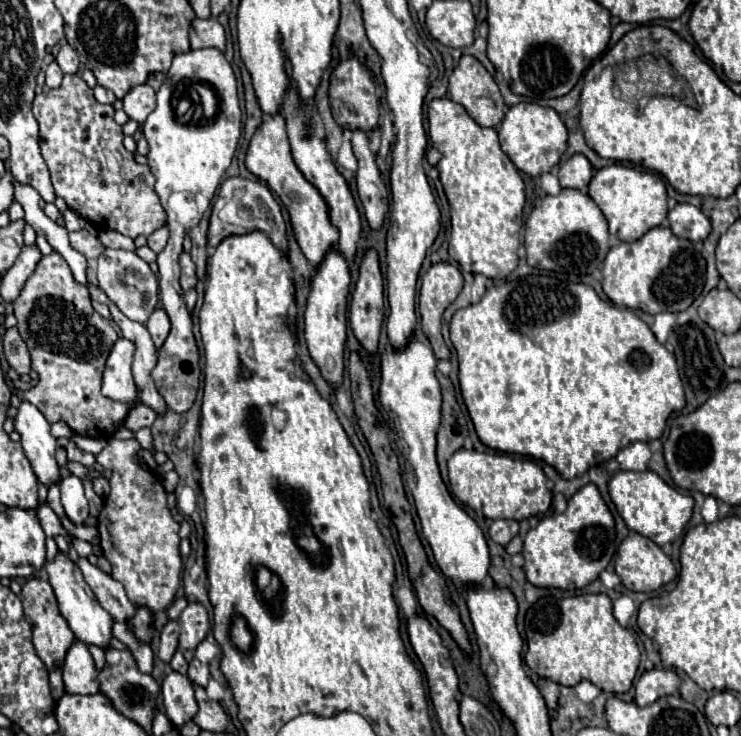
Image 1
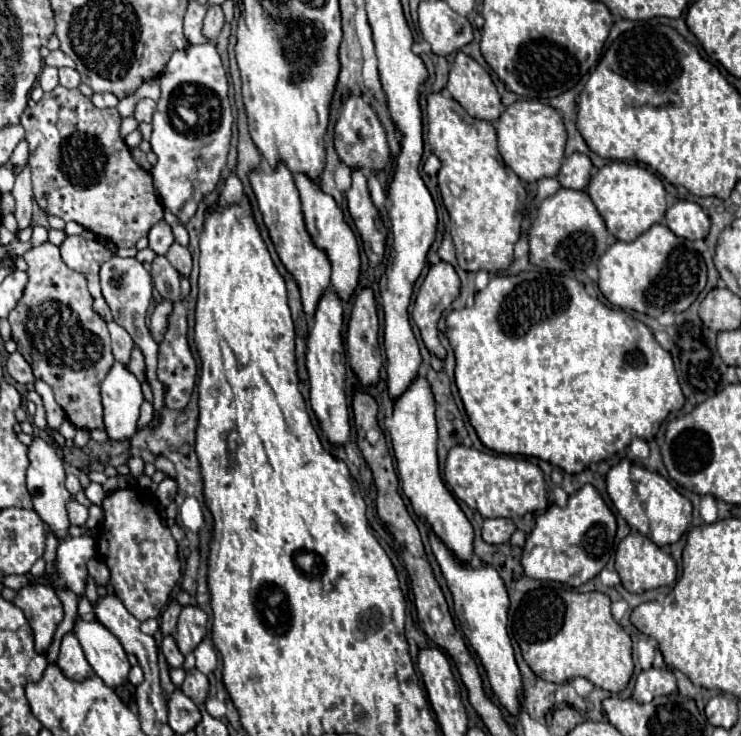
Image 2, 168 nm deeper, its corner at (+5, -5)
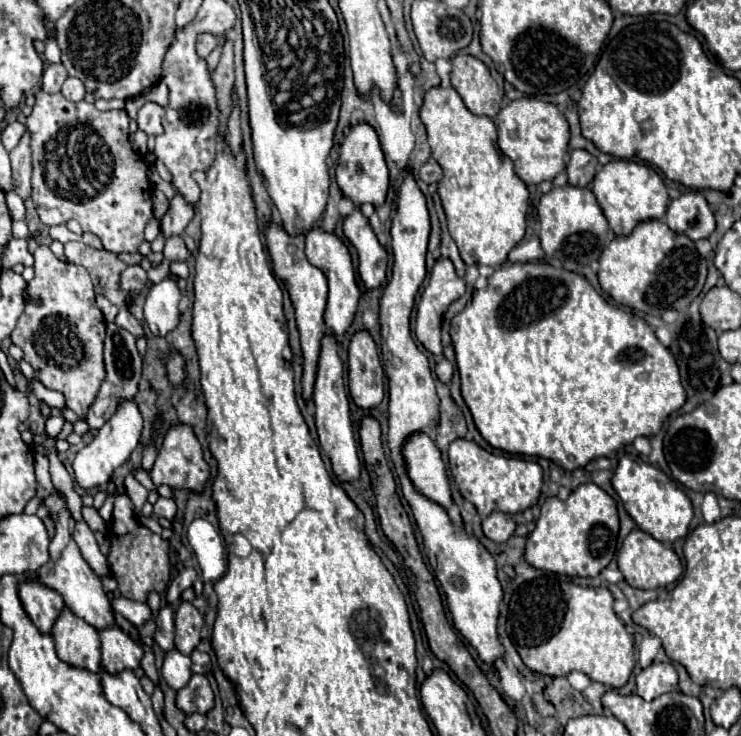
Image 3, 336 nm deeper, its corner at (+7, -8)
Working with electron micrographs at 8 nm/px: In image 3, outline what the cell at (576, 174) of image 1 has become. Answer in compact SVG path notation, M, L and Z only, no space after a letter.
M573 150L567 162L567 176L571 186L589 186L597 172L597 158L587 150Z

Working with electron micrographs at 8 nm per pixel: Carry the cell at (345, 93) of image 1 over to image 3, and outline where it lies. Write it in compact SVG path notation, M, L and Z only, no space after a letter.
M361 122L357 126L351 128L351 132L347 134L341 150L339 150L339 164L337 164L337 186L341 190L341 194L345 198L349 198L355 206L363 206L363 204L371 204L375 208L385 204L387 198L387 188L389 188L389 170L385 164L385 156L383 150L379 146L379 138L377 132Z

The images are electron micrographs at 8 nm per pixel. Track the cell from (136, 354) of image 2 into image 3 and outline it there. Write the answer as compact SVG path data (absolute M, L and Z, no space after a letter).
M122 308L115 318L115 324L119 328L129 330L134 334L135 338L140 338L144 336L144 331L142 324L128 311L128 308Z

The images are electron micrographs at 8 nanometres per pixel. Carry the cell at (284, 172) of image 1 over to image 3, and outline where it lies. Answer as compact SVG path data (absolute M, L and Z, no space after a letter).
M271 224L265 232L267 236L267 248L271 254L273 262L273 272L275 276L283 282L283 286L289 292L289 298L295 308L295 320L297 320L297 330L301 336L301 350L303 350L303 398L305 402L311 400L313 396L313 386L315 386L315 374L317 374L317 362L319 362L319 352L321 352L321 338L325 336L325 322L323 322L323 312L327 304L327 278L319 268L309 264L305 258L305 238L303 236L289 236L281 226Z

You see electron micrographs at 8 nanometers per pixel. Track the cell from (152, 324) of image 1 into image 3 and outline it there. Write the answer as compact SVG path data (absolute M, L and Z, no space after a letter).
M171 278L151 284L145 300L145 322L155 336L167 336L179 326L181 296L177 282Z

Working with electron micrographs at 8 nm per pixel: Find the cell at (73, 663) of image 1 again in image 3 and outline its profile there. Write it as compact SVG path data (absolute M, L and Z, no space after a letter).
M69 608L57 616L51 636L55 640L57 656L77 668L99 672L101 668L101 642L99 632L83 618L75 616Z

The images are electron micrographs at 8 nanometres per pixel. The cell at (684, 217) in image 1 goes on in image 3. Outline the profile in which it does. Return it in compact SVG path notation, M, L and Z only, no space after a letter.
M685 192L679 198L671 200L665 224L679 234L689 236L693 242L701 238L709 238L709 234L715 230L715 216L701 192Z

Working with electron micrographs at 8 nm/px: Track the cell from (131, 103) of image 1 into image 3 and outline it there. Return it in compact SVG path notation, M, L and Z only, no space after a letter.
M155 102L143 104L139 108L139 112L137 112L139 130L143 130L147 136L159 136L159 134L163 134L163 126L161 126L163 114L165 114L163 106L159 106Z

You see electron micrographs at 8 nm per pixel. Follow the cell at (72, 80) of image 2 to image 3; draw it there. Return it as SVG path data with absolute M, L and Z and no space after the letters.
M67 78L63 84L61 94L71 102L81 102L85 98L85 86L79 78Z

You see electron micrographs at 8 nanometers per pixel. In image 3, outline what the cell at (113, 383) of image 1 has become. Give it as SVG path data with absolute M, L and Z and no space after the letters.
M133 400L121 402L117 412L113 414L113 418L109 422L105 422L105 426L93 438L93 442L89 446L85 446L83 450L79 450L79 454L73 462L77 484L83 490L93 490L93 488L99 488L101 484L107 484L109 478L113 476L113 472L127 462L127 458L131 456L131 452L139 444L141 430L143 430L143 418L141 418L137 404Z

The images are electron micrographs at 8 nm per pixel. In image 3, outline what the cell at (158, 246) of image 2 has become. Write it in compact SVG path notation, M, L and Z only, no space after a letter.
M177 192L169 204L167 214L161 218L161 230L165 232L165 236L183 234L193 214L195 214L195 206L187 204L187 200L183 200L183 196L179 196Z

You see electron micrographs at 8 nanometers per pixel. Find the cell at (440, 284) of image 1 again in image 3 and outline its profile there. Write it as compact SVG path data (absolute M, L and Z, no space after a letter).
M439 258L431 270L429 286L421 294L417 306L417 326L415 336L431 352L441 354L441 318L451 302L465 294L465 282L457 276L453 262L449 258Z

